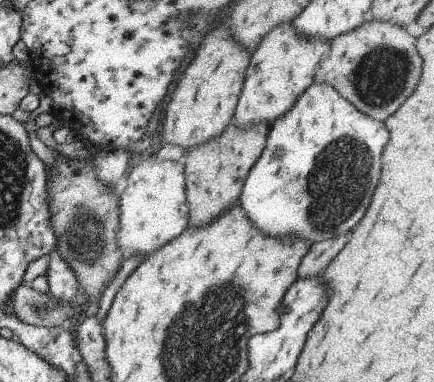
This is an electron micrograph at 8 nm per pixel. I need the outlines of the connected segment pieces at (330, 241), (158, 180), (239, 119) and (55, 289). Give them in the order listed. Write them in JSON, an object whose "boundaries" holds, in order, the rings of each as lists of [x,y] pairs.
{"boundaries":[[[[335,234],[333,238],[323,238],[313,242],[307,254],[301,258],[297,267],[297,278],[320,276],[327,265],[339,254],[339,250],[347,244],[349,234]]],[[[153,152],[151,158],[135,160],[120,189],[117,246],[123,252],[123,259],[129,256],[144,259],[187,227],[189,210],[185,198],[184,166],[180,160],[158,159]]],[[[281,22],[255,46],[250,53],[245,76],[238,96],[232,122],[245,130],[257,122],[267,122],[270,126],[275,118],[289,110],[299,94],[305,92],[318,65],[330,54],[330,43],[323,38],[301,38],[295,34],[292,22]]],[[[56,250],[51,251],[48,256],[45,276],[48,294],[61,305],[69,305],[76,292],[80,290],[73,270]]]]}

